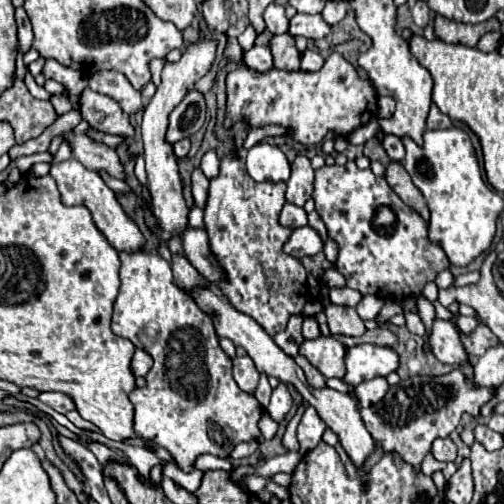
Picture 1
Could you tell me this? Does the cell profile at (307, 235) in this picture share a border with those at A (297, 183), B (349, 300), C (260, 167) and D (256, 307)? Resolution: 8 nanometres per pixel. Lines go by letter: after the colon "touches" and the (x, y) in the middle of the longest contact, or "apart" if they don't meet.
A: apart
B: apart
C: apart
D: touches (293, 256)

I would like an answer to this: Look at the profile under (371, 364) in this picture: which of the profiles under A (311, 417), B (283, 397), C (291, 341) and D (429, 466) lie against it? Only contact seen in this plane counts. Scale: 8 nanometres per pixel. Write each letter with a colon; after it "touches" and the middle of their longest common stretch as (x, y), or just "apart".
A: apart
B: apart
C: apart
D: apart

